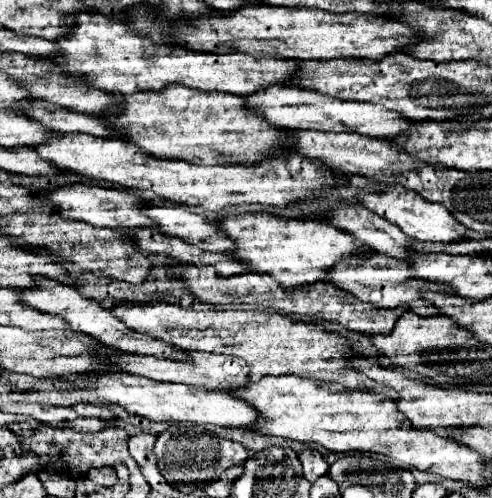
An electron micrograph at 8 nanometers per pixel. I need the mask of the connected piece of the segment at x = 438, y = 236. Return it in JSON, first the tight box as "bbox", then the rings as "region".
{"bbox":[361,186,471,244],"region":[[[389,186],[389,190],[383,192],[383,194],[363,194],[361,202],[371,212],[375,212],[379,216],[385,216],[387,220],[391,220],[393,224],[403,228],[403,232],[407,232],[407,236],[411,236],[415,240],[445,242],[445,244],[459,242],[459,240],[471,240],[471,232],[463,224],[459,224],[455,220],[455,216],[451,216],[451,212],[443,204],[433,204],[433,202],[419,200],[419,196],[415,196],[415,192],[407,192],[405,188]]]}

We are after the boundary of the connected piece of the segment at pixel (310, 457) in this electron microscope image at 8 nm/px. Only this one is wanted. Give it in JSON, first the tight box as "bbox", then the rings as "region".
{"bbox":[299,450,329,482],"region":[[[303,450],[299,454],[299,460],[303,464],[303,476],[309,482],[315,482],[317,478],[321,478],[329,472],[329,464],[325,462],[325,458],[321,456],[319,450]]]}

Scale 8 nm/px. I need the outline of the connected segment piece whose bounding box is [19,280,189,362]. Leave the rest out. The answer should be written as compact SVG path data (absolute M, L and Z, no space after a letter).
M47 280L47 284L43 284L43 288L19 290L19 292L23 292L23 300L27 300L33 308L39 308L41 312L47 312L47 314L63 316L69 322L71 330L95 336L101 344L107 344L111 348L117 348L117 350L129 352L129 354L149 354L149 356L157 356L157 358L171 358L171 360L179 360L179 362L189 360L189 354L185 350L177 350L173 344L165 344L163 340L145 336L137 330L131 330L125 322L117 320L111 314L111 310L105 310L99 302L95 302L91 298L85 298L75 288L63 288L63 284L55 284L53 280Z

